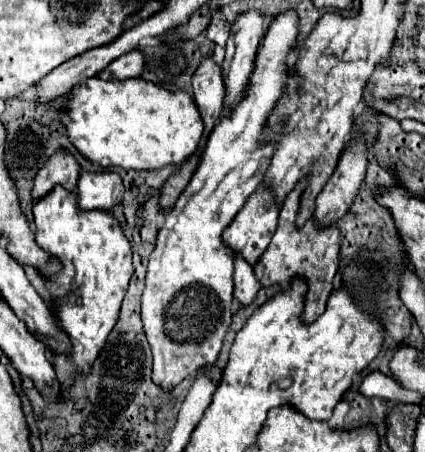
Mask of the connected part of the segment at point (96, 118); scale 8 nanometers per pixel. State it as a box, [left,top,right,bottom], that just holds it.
[61,50,203,170]

